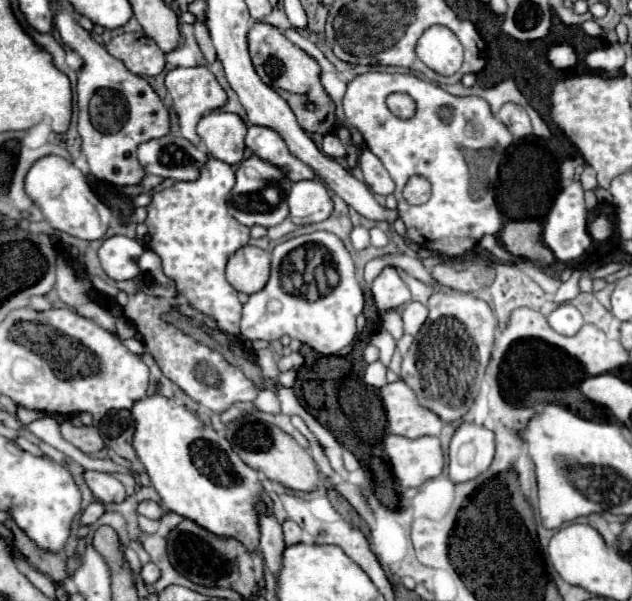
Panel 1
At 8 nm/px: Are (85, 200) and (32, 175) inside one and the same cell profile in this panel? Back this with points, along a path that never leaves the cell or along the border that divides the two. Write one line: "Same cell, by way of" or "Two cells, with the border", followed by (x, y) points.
Same cell, by way of (75, 186)

